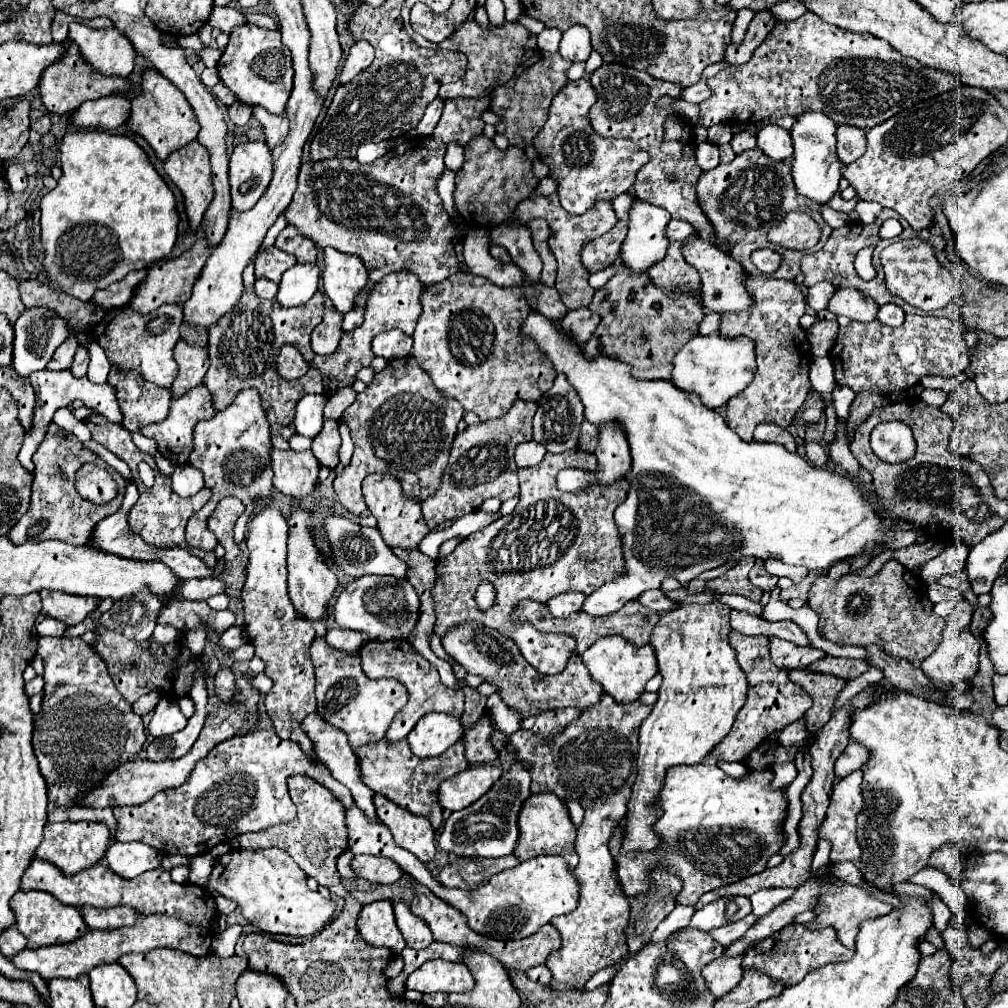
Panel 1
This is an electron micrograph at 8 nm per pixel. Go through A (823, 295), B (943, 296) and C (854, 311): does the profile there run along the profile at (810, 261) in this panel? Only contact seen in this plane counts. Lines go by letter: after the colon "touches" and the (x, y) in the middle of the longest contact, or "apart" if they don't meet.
A: touches (822, 281)
B: touches (902, 240)
C: touches (862, 292)

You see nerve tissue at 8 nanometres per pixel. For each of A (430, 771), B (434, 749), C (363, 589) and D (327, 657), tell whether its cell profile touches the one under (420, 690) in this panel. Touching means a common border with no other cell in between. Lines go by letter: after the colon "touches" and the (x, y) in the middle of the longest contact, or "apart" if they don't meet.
A: touches (395, 740)
B: touches (431, 712)
C: touches (388, 640)
D: touches (386, 677)

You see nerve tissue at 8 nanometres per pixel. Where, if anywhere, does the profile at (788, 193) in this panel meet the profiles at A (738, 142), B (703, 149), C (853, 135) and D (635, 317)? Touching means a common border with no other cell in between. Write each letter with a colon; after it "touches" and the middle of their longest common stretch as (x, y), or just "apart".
A: touches (745, 150)
B: touches (714, 167)
C: apart
D: apart

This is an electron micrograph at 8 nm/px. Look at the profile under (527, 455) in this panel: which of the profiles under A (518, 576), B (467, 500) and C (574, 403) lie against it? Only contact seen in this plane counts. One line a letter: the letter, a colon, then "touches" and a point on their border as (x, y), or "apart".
A: touches (534, 464)
B: touches (514, 451)
C: touches (541, 444)

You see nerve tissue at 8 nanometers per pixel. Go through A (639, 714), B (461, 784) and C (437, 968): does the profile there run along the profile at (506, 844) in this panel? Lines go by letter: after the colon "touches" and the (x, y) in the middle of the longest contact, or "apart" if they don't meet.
A: touches (528, 770)
B: touches (481, 796)
C: apart

